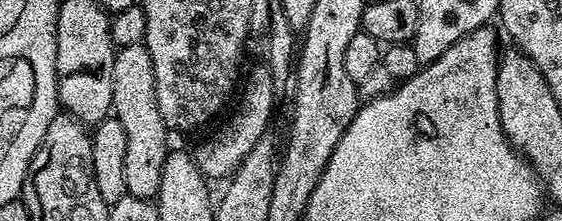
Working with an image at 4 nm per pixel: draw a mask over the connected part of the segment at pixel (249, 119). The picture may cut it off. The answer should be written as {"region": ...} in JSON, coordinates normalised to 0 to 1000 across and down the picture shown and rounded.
{"region":[[[463,294],[445,339],[445,398],[438,412],[438,434],[431,448],[431,502],[423,502],[409,538],[404,575],[395,575],[368,647],[359,647],[349,679],[352,756],[368,814],[400,814],[423,769],[425,747],[436,719],[463,620],[477,593],[473,552],[480,538],[480,516],[488,502],[491,434],[486,412],[486,376],[480,362],[479,312],[473,294]]]}

